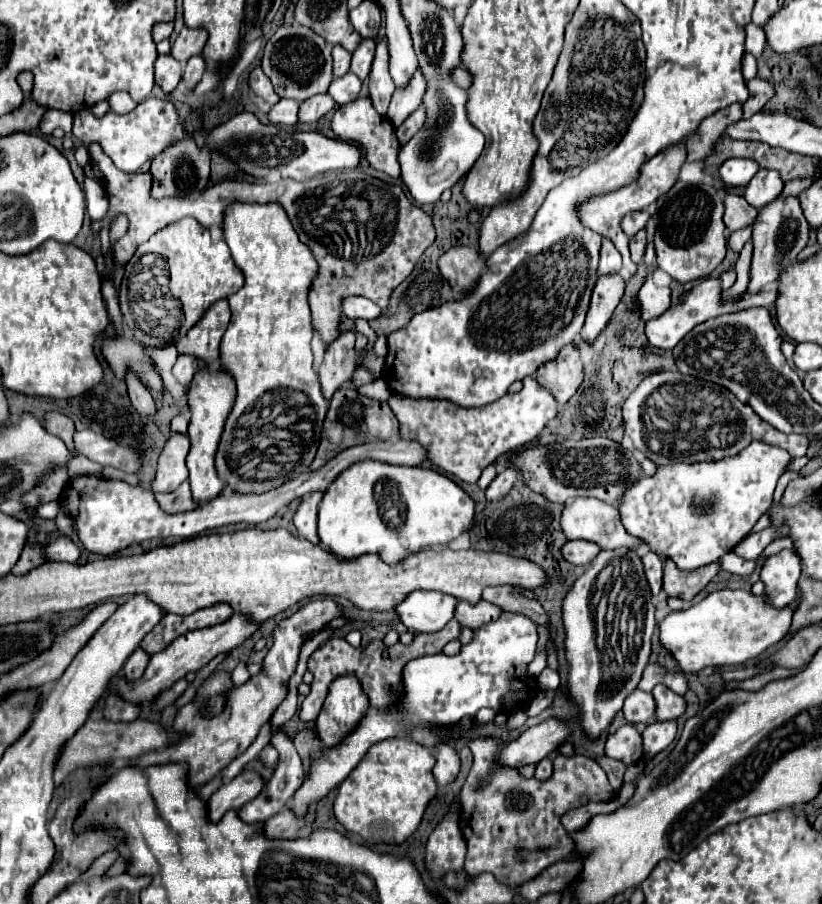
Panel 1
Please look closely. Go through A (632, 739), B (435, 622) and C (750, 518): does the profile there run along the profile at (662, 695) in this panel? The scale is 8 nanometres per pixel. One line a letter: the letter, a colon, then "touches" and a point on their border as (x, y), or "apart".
A: apart
B: apart
C: apart

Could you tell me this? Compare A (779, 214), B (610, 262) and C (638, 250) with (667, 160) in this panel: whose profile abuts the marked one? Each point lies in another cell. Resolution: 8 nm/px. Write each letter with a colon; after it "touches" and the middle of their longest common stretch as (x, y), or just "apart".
A: apart
B: touches (616, 248)
C: touches (629, 254)

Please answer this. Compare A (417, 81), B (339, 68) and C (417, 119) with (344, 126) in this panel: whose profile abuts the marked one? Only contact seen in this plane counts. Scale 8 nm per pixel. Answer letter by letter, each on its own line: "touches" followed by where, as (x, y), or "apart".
A: touches (390, 121)
B: apart
C: touches (397, 137)

